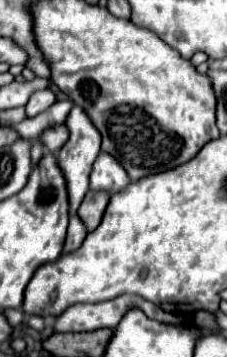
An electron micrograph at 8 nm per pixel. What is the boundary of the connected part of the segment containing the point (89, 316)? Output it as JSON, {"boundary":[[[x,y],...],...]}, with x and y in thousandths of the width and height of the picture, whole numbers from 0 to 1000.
{"boundary":[[[537,824],[476,846],[335,852],[317,863],[291,863],[291,874],[247,891],[238,924],[247,930],[405,930],[432,919],[502,919],[537,896],[546,874],[564,874],[564,863],[617,863],[652,891],[793,908],[784,885],[722,874],[705,857],[599,824]]]}

